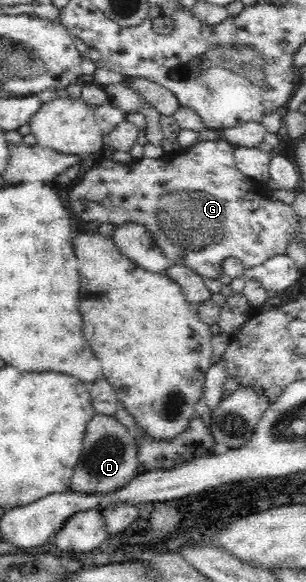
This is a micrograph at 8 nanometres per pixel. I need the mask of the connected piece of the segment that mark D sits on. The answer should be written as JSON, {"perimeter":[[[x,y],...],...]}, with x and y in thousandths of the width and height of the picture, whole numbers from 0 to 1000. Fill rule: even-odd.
{"perimeter":[[[310,711],[284,729],[261,790],[229,825],[229,844],[356,847],[412,835],[451,816],[451,775],[441,742],[399,732],[382,718]]]}

